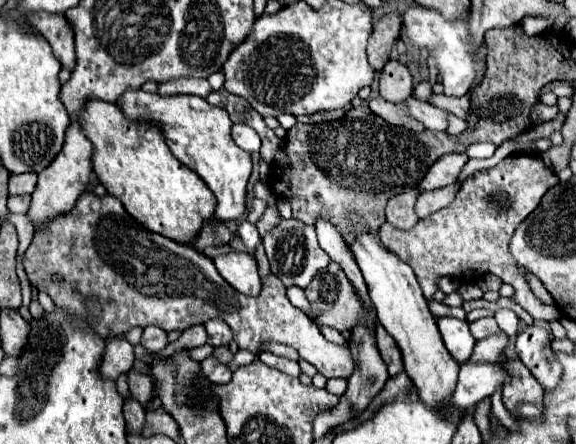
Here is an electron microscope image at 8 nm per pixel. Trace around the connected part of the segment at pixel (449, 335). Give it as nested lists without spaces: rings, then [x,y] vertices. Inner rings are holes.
[[[440,317],[438,319],[438,329],[442,333],[444,345],[450,351],[450,355],[458,363],[466,363],[472,355],[472,349],[476,345],[476,339],[472,337],[468,323],[454,319],[454,317]]]

